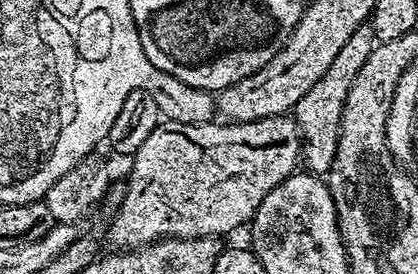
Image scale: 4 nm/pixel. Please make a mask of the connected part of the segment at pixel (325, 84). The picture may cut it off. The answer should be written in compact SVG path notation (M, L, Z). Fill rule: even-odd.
M370 23L357 26L353 35L341 46L337 58L333 58L329 70L317 78L316 84L297 102L293 109L293 119L299 134L303 137L301 164L312 174L326 174L333 166L333 158L337 154L337 142L341 134L341 114L345 110L345 98L349 98L349 86L353 86L353 78L357 78L357 70L365 66L365 58L373 54L377 41Z

